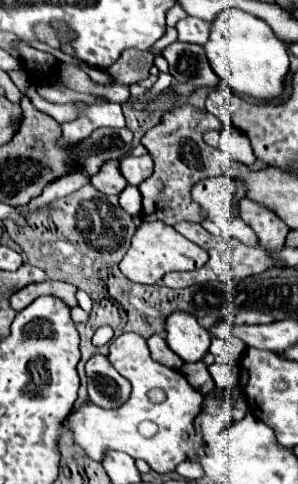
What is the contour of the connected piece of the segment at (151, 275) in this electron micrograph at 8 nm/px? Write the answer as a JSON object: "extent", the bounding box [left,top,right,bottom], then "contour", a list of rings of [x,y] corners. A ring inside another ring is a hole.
{"extent":[119,221,209,285],"contour":[[[143,221],[141,227],[137,227],[137,233],[131,239],[131,247],[127,249],[125,257],[121,259],[119,269],[133,283],[157,285],[163,279],[165,273],[193,271],[193,269],[203,267],[207,263],[207,259],[209,259],[209,255],[207,255],[205,249],[201,249],[199,245],[185,239],[173,227],[169,227],[165,223],[147,223],[147,221]]]}

